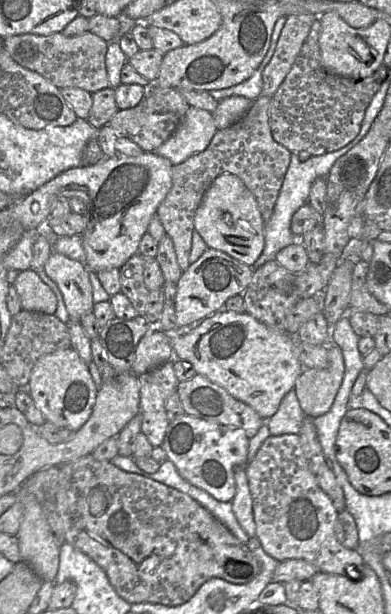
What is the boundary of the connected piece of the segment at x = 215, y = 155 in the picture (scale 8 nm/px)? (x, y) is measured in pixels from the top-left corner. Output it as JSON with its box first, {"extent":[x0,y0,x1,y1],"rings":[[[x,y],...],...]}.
{"extent":[156,95,292,271],"rings":[[[260,95],[238,122],[217,130],[205,150],[173,165],[171,189],[158,206],[156,215],[173,241],[177,262],[183,271],[190,265],[196,211],[205,192],[218,175],[229,172],[244,182],[256,198],[264,225],[272,216],[292,152],[272,137],[269,125],[271,101],[271,97]]]}

